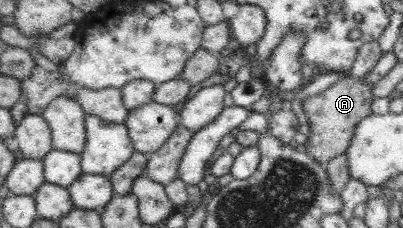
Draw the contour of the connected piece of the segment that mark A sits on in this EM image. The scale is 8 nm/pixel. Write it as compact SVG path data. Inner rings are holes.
M344 76L335 82L328 90L316 96L306 97L302 101L304 114L310 123L310 132L305 142L305 153L313 156L314 160L327 164L334 156L346 152L356 125L371 113L371 102L374 100L372 87L365 76Z

